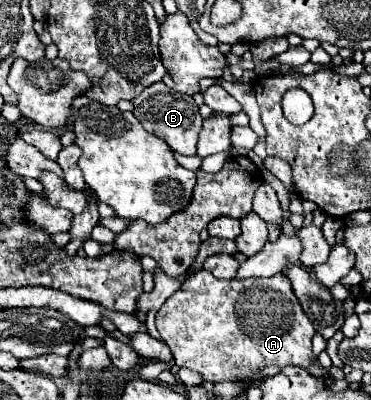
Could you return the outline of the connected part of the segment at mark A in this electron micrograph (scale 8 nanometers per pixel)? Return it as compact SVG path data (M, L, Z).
M201 269L193 275L193 287L183 285L155 315L157 331L163 341L169 345L175 357L175 367L187 367L205 375L205 381L233 381L247 379L257 381L271 375L277 375L287 365L299 365L311 375L323 379L325 371L315 363L311 353L311 339L315 335L313 323L305 315L299 301L293 295L289 279L279 273L265 279L215 279L207 269Z

